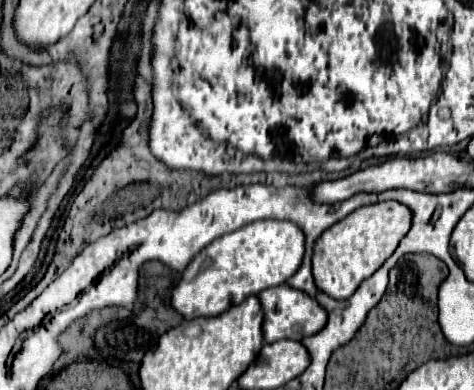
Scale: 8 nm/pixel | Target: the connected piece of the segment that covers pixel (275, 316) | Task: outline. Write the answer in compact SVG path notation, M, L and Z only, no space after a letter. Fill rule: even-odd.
M285 284L275 286L271 290L261 290L257 298L263 304L263 340L267 344L283 338L291 338L291 340L307 338L317 330L321 330L327 322L327 312L311 296L307 296L301 290L289 288Z

